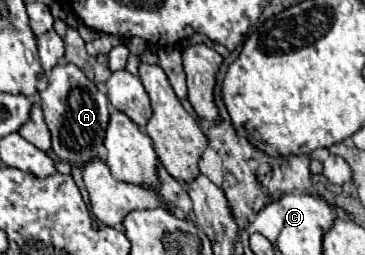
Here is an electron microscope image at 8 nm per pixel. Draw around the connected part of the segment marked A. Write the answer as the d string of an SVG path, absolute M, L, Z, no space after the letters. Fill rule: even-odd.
M59 63L49 75L49 87L39 93L41 109L51 131L53 151L67 163L85 165L99 155L109 123L109 99L85 73L73 63Z

